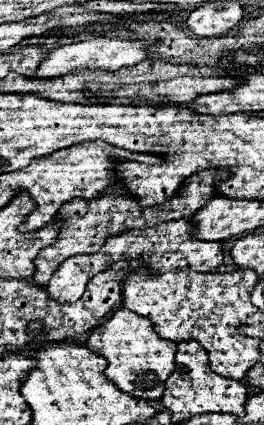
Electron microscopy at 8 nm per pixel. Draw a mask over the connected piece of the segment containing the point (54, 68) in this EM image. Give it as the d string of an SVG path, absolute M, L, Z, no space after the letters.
M95 37L91 41L81 41L73 45L63 45L55 47L49 51L47 59L41 61L35 77L41 79L51 79L51 77L61 77L69 73L77 73L83 69L103 69L103 71L117 71L121 67L135 65L139 61L147 59L147 51L143 47L143 41L123 41L123 39L109 39L109 37Z

